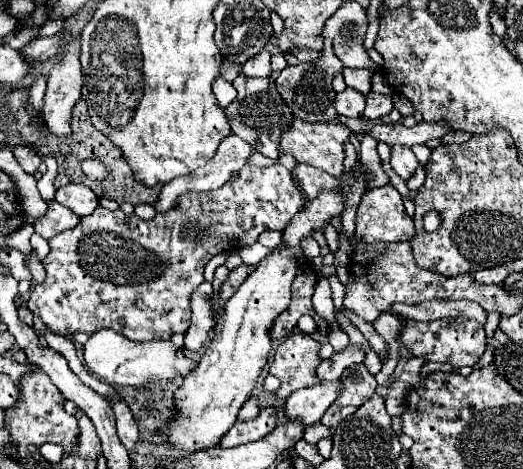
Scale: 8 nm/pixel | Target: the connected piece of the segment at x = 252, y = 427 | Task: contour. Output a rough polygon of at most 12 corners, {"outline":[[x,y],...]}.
{"outline":[[274,407],[252,421],[236,421],[220,447],[260,441],[276,427]]}

